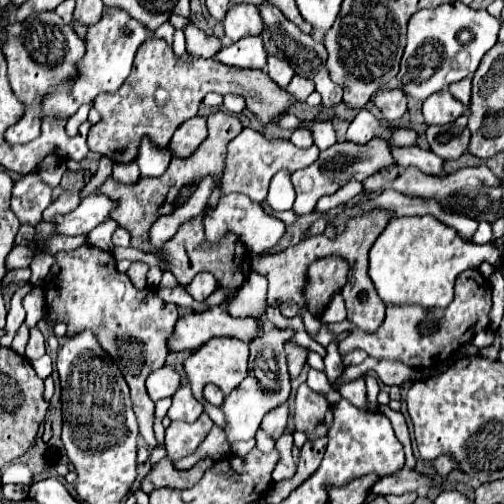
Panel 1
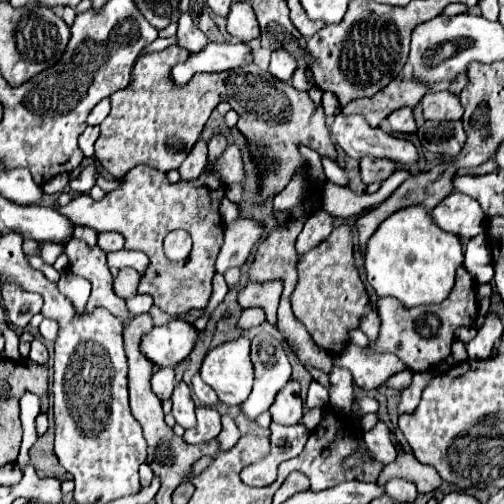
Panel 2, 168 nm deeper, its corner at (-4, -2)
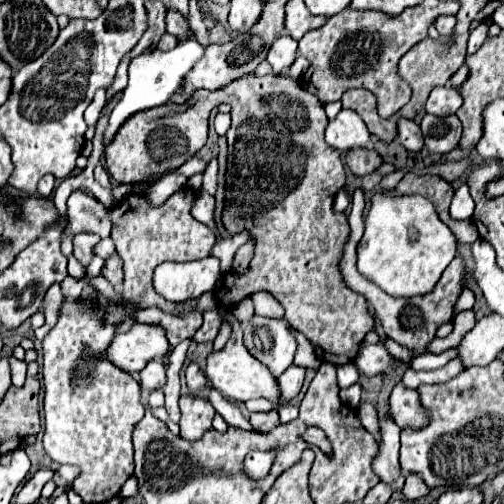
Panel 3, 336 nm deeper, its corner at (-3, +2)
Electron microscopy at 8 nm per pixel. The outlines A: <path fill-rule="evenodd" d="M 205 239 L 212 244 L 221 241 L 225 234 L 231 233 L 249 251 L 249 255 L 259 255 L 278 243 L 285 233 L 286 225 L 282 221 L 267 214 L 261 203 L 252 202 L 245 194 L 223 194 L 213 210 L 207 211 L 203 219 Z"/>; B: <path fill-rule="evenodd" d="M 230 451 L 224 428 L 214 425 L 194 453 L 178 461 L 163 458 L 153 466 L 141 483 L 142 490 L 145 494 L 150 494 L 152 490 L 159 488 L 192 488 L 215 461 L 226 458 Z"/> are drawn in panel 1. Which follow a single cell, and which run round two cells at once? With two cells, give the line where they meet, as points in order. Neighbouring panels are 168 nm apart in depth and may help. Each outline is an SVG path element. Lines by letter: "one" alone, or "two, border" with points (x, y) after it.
A: one
B: two, border (215, 460), (210, 458), (202, 459), (186, 471), (176, 469), (171, 463), (172, 461)

